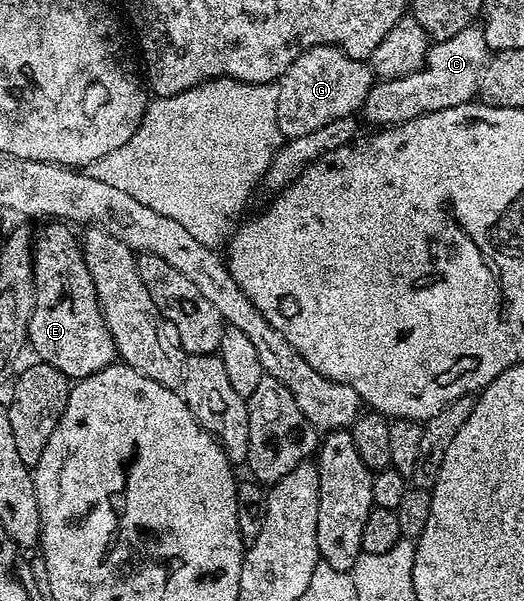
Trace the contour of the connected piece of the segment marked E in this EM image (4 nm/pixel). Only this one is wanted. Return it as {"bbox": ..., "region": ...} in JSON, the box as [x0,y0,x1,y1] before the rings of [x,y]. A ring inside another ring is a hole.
{"bbox":[27,222,117,380],"region":[[[47,222],[33,240],[35,250],[35,305],[29,318],[27,339],[30,351],[35,351],[42,363],[61,370],[68,380],[84,380],[87,376],[105,370],[116,363],[117,353],[113,334],[105,324],[101,314],[101,306],[97,302],[97,290],[93,290],[93,278],[89,278],[89,266],[85,266],[81,240],[78,235],[70,232],[72,229],[63,222]]]}

